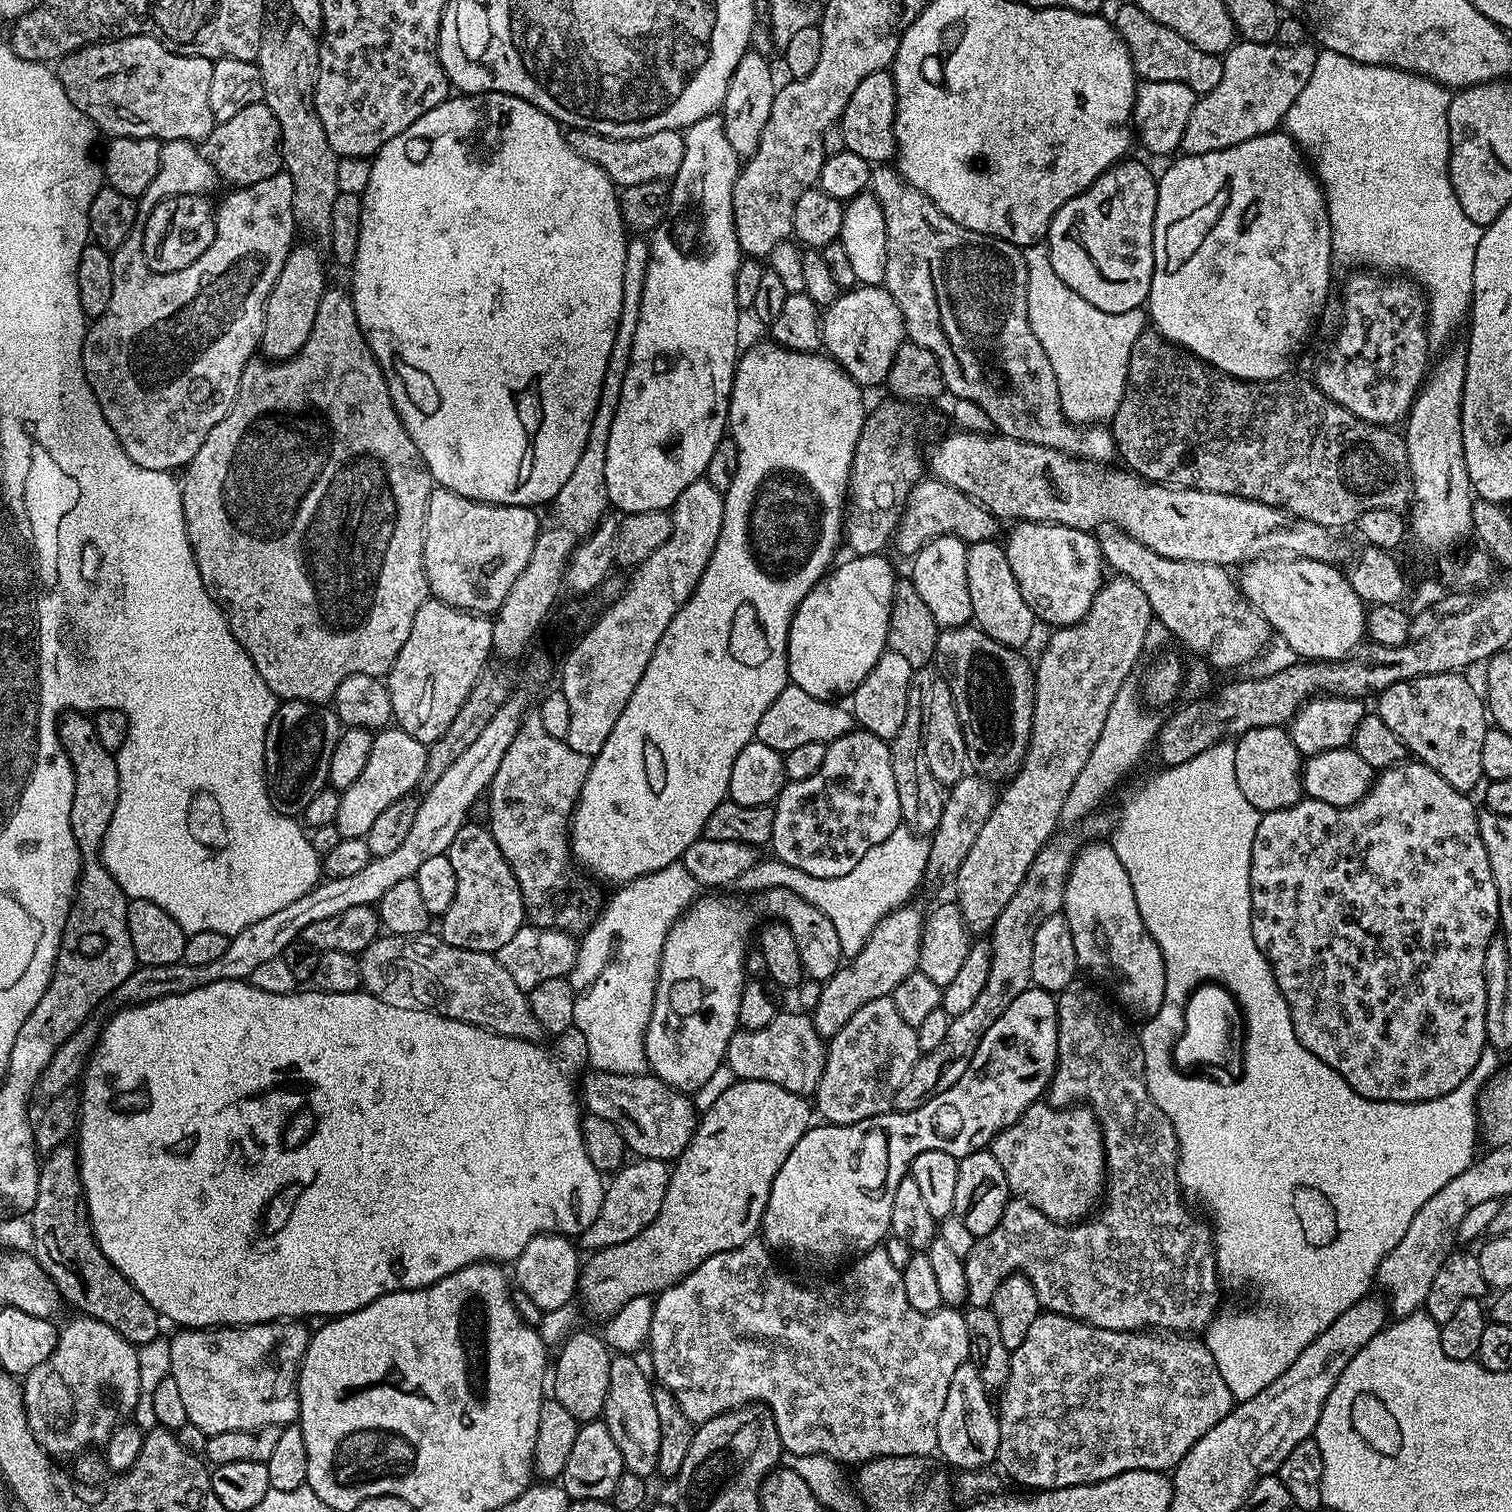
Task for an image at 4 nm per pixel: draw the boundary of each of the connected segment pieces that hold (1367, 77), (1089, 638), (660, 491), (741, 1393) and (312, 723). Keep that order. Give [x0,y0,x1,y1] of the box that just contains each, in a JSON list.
[[1283,50,1482,346],[954,575,1153,933],[606,114,742,514],[646,1238,968,1466],[264,700,342,817]]

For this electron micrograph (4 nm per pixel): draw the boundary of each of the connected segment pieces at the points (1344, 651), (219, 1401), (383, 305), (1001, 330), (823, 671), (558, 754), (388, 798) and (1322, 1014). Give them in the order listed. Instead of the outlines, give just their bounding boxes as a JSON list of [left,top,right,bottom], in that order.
[[1238,558,1366,661],[168,1326,300,1436],[350,92,630,506],[870,167,1118,462],[788,555,898,701],[486,714,602,934],[335,726,427,837],[1250,762,1500,1104]]

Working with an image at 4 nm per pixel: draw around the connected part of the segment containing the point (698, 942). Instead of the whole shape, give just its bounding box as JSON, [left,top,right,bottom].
[644,894,752,1094]

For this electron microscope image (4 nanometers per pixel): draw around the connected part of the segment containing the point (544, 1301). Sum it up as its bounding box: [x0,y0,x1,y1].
[514,1234,582,1314]

